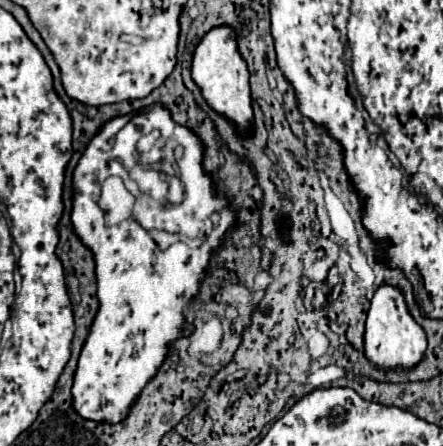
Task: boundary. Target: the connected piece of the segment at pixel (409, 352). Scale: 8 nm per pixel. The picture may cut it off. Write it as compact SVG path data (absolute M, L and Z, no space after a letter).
M380 286L372 298L372 306L366 318L366 332L364 332L364 354L366 358L382 370L394 368L414 368L422 362L426 352L426 334L422 326L414 322L410 316L404 296L396 286Z

